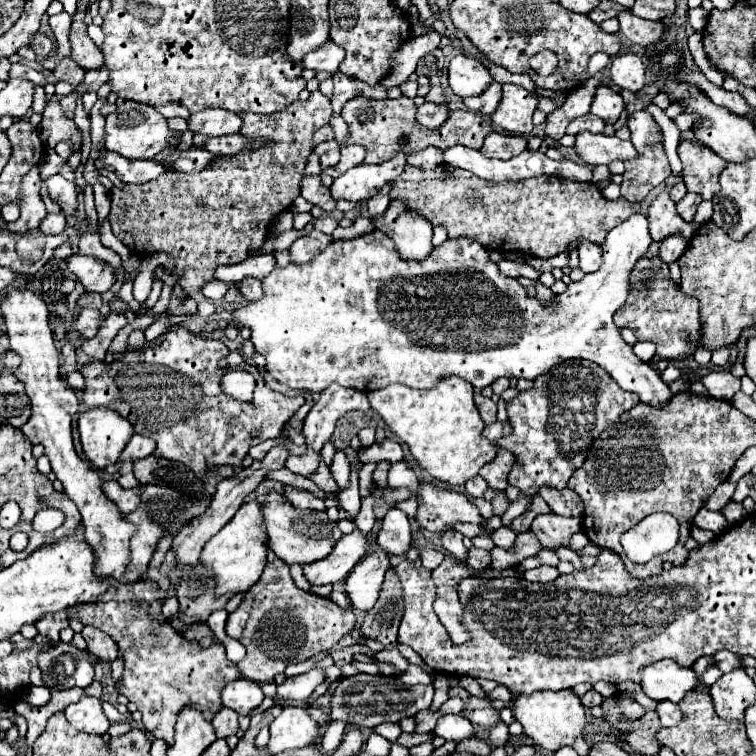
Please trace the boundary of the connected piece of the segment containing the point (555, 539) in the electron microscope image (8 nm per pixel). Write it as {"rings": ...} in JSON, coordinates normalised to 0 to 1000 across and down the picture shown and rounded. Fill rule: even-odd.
{"rings":[[[722,679],[722,681],[706,684],[701,700],[712,708],[712,713],[717,718],[717,726],[735,726],[741,721],[749,721],[751,710],[770,700],[770,687],[741,684],[735,679]]]}

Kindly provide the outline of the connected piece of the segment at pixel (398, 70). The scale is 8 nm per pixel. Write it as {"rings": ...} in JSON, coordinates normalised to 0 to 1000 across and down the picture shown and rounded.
{"rings":[[[571,41],[566,46],[556,46],[548,52],[540,52],[537,57],[532,57],[532,62],[519,73],[519,94],[511,104],[503,107],[503,112],[508,115],[526,115],[532,112],[540,99],[545,99],[550,94],[553,81],[566,70],[574,67],[582,60],[582,44]]]}

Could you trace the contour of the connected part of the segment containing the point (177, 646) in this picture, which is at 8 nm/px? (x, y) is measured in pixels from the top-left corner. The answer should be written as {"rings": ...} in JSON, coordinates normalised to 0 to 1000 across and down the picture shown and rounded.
{"rings":[[[193,763],[177,774],[159,774],[135,784],[127,795],[101,800],[90,806],[93,819],[103,819],[111,827],[124,827],[127,832],[148,840],[164,866],[164,893],[159,917],[180,930],[188,943],[188,956],[196,970],[217,978],[222,985],[230,980],[233,946],[243,933],[259,935],[278,954],[280,946],[294,935],[291,917],[299,903],[315,898],[315,885],[299,872],[299,861],[291,851],[278,856],[265,856],[262,848],[243,848],[238,837],[217,821],[212,808],[220,784]]]}

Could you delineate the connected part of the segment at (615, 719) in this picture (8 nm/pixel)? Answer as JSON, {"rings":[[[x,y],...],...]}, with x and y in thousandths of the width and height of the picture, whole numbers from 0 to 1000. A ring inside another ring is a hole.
{"rings":[[[812,919],[796,927],[796,938],[802,946],[802,954],[817,964],[817,967],[833,967],[833,959],[828,954],[844,951],[847,946],[852,946],[852,935],[844,933],[839,925],[833,922],[823,922],[823,919]]]}

